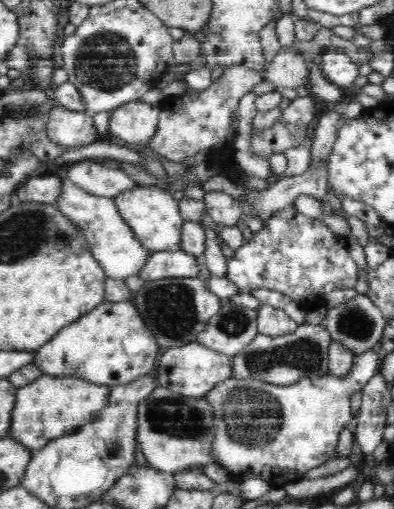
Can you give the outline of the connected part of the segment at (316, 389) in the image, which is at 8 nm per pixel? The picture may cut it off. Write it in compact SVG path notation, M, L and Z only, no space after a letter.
M377 350L356 356L352 371L345 378L332 375L303 379L297 385L282 387L271 386L254 380L232 378L221 383L205 397L214 406L217 420L216 452L221 467L228 469L234 482L260 476L271 484L272 489L284 487L301 479L309 469L318 467L330 459L337 459L335 449L338 435L344 431L346 424L352 419L350 397L360 391L378 371Z

